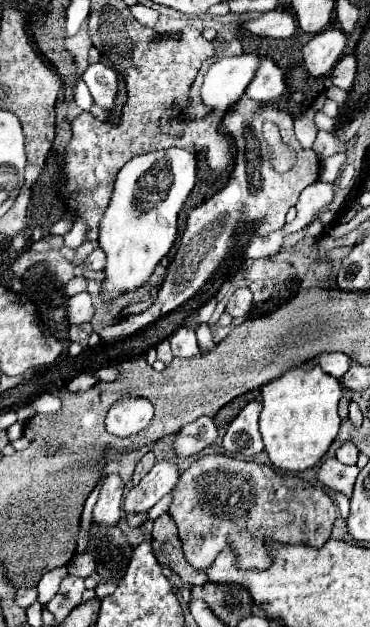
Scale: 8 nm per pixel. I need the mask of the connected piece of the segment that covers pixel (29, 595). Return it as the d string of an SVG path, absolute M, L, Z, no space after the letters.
M29 587L29 589L19 589L17 591L17 603L21 605L21 607L29 607L29 605L33 605L37 601L37 587Z

